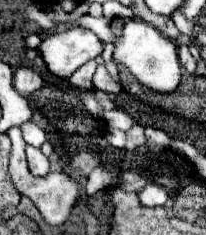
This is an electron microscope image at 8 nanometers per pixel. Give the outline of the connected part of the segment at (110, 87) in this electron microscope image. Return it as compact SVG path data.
M98 65L93 76L93 86L105 93L120 93L122 91L122 87L110 77L110 73L104 65Z

